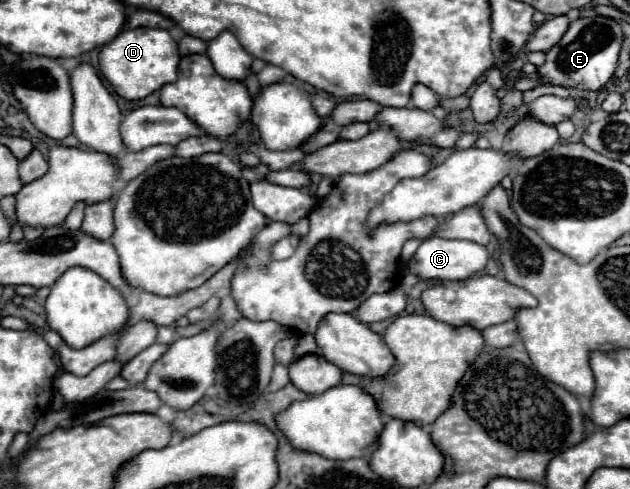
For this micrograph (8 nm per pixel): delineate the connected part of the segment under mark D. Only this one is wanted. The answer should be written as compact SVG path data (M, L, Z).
M126 28L100 50L100 72L112 84L114 92L126 100L140 100L178 78L178 46L168 30L162 28Z

